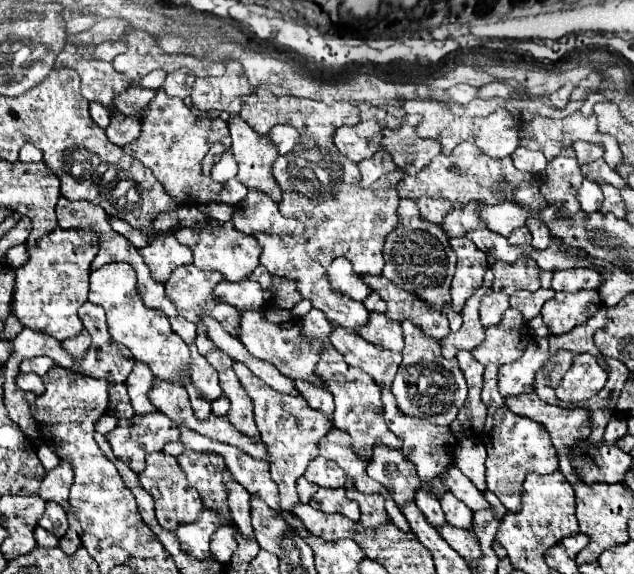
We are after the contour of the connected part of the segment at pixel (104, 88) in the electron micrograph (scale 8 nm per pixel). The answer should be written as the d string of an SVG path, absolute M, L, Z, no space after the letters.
M66 50L58 54L54 70L60 70L64 66L78 72L78 76L82 78L82 96L88 102L100 102L110 110L110 114L116 114L114 98L132 84L126 74L116 72L110 62L90 60L78 52L74 54Z

